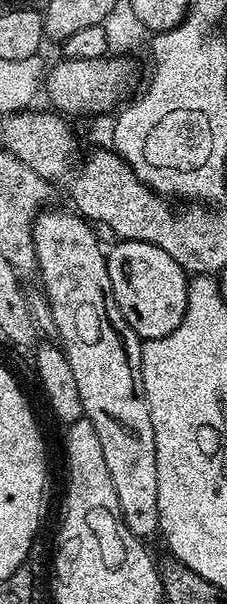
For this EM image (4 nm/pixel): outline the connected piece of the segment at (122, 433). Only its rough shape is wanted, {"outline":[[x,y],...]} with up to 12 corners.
{"outline":[[76,210],[33,221],[56,338],[121,516],[158,534],[142,339]]}

